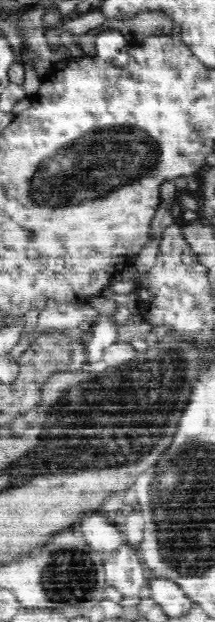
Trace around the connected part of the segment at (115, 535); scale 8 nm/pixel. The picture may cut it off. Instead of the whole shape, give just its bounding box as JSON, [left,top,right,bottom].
[78,514,126,558]

